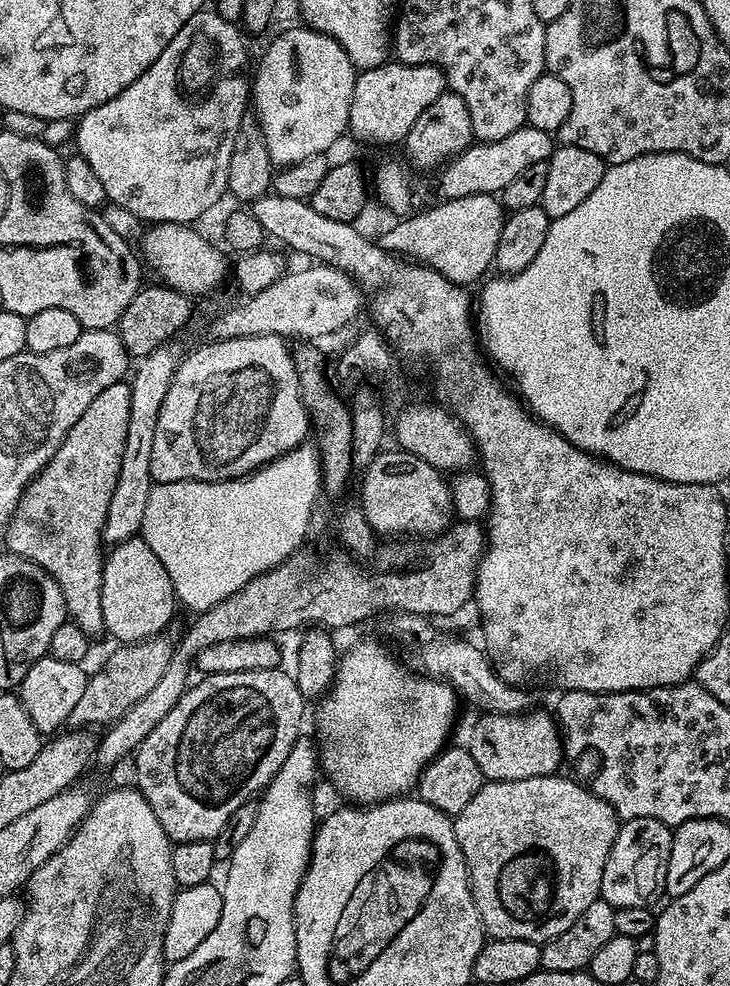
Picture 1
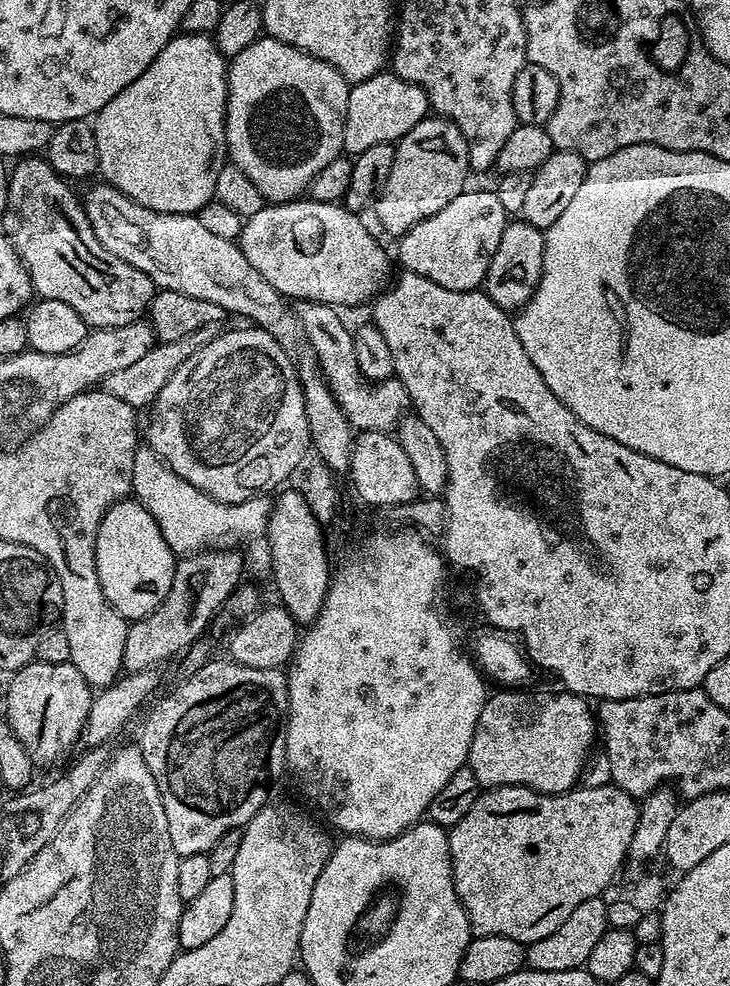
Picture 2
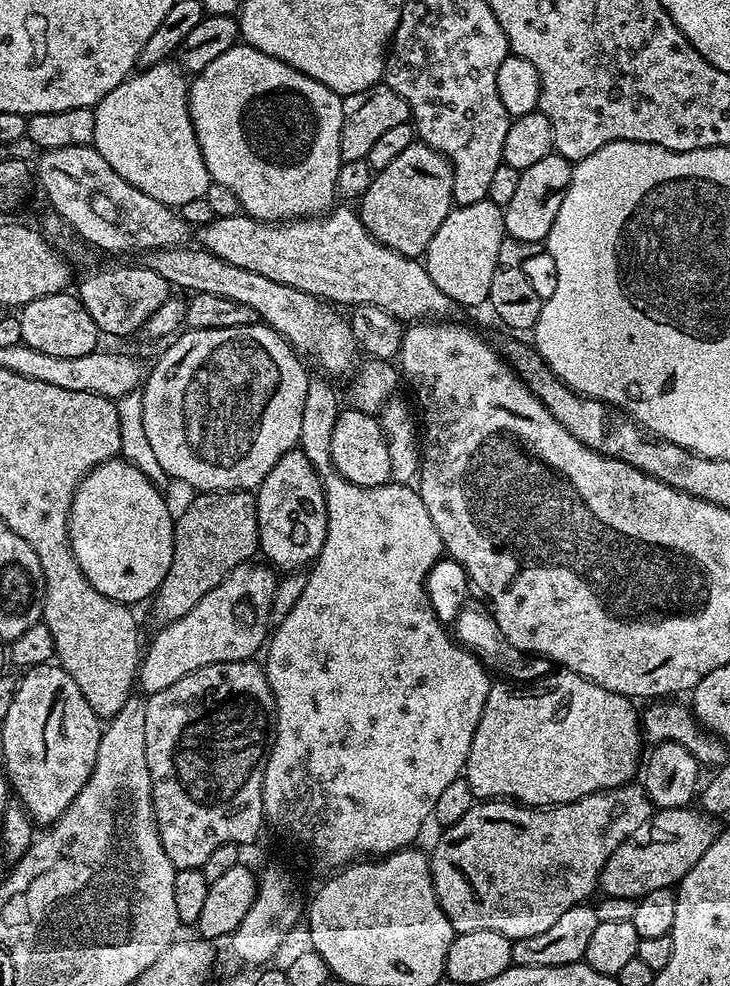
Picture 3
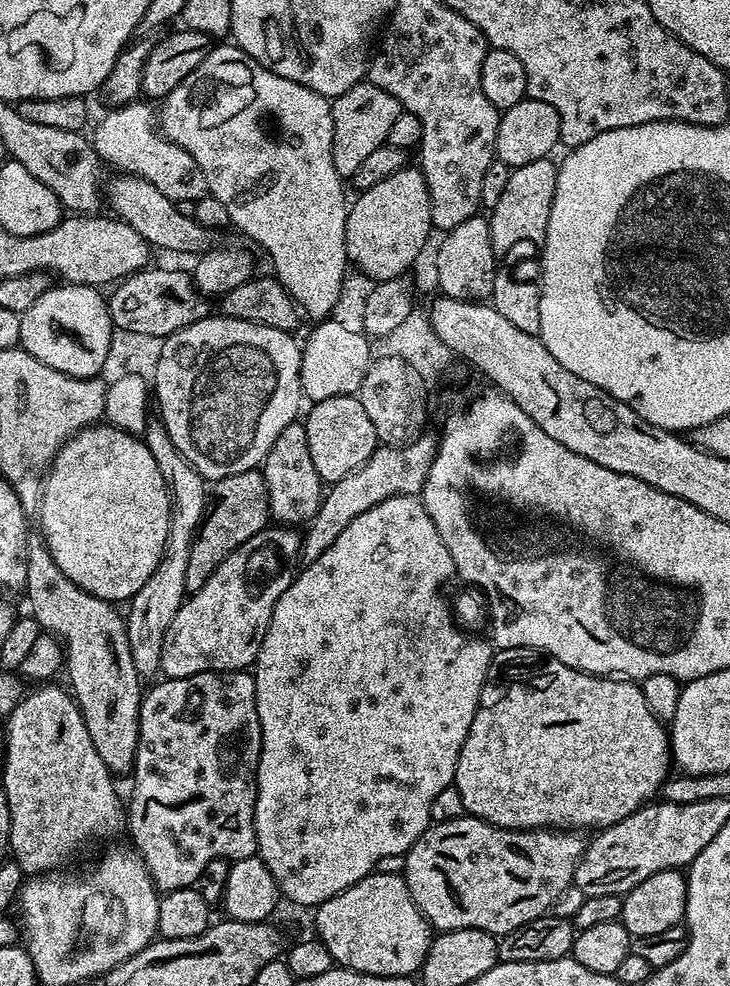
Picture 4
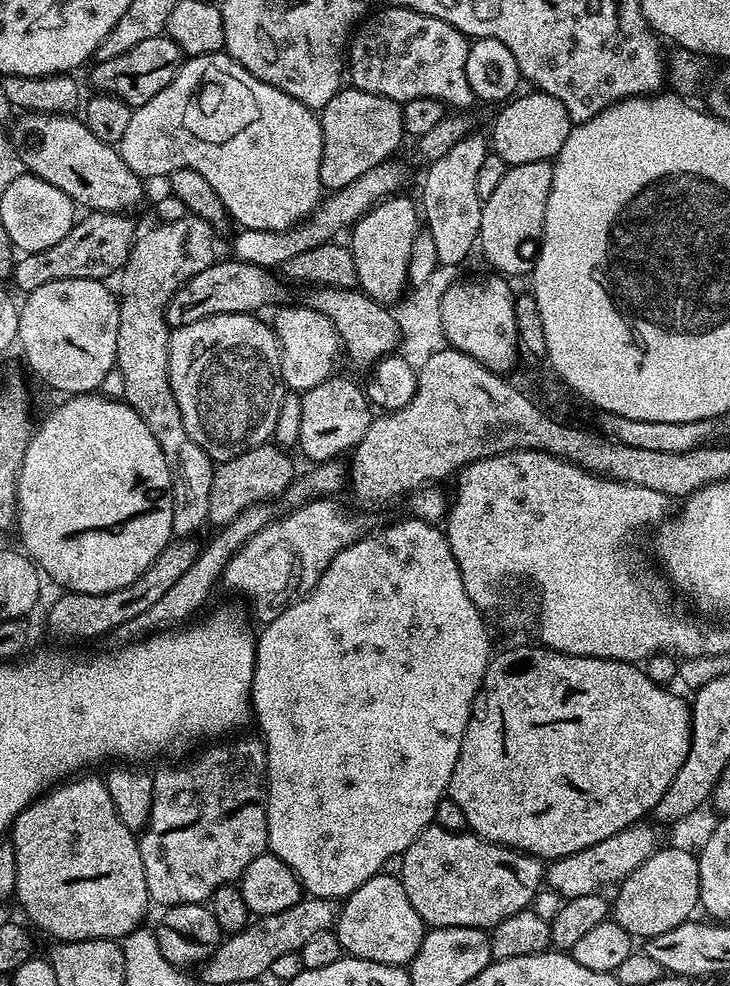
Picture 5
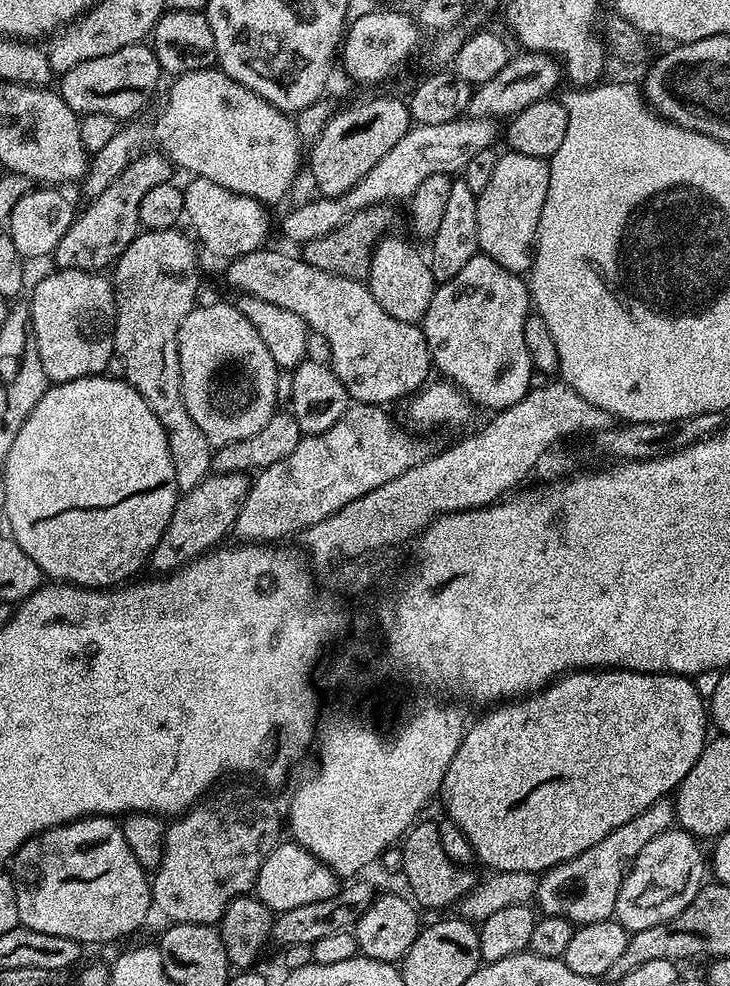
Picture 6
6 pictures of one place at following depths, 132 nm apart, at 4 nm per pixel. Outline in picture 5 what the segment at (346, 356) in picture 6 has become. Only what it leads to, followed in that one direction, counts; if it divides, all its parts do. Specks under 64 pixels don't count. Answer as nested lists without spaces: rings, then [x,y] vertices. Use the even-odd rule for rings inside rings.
[[[235,258],[223,260],[202,270],[202,274],[194,274],[194,278],[186,281],[173,294],[164,312],[164,317],[168,319],[169,329],[190,326],[190,322],[198,322],[202,318],[210,318],[223,312],[256,314],[261,311],[259,308],[263,304],[272,304],[283,294],[285,285],[278,279],[275,271],[253,264],[243,264]],[[317,287],[306,298],[306,304],[321,311],[333,323],[343,351],[356,364],[372,366],[385,356],[395,353],[400,342],[399,326],[396,317],[385,305],[379,304],[356,288]]]

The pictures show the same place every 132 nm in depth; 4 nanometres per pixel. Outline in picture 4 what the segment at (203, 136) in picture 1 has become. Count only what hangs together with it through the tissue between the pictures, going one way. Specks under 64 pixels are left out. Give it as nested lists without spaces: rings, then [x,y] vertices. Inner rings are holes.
[[[148,102],[122,104],[108,110],[100,120],[94,137],[97,155],[105,165],[120,168],[121,173],[129,176],[141,176],[150,186],[162,190],[171,200],[195,200],[209,195],[208,183],[194,158],[182,146],[164,139],[164,133],[158,127],[158,116]]]

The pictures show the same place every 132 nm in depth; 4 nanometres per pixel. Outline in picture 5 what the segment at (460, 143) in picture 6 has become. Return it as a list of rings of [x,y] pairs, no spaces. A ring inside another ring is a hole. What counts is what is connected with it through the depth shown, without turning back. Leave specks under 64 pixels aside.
[[[389,158],[384,163],[374,166],[374,170],[366,170],[366,174],[350,182],[350,186],[337,188],[331,194],[325,195],[310,216],[301,220],[299,224],[295,224],[293,228],[287,228],[284,232],[240,228],[237,231],[236,241],[232,244],[233,250],[236,251],[233,252],[235,259],[243,264],[276,270],[286,262],[290,262],[294,254],[302,254],[306,250],[329,243],[343,228],[345,231],[351,229],[353,224],[357,224],[375,204],[401,191],[400,168],[394,161],[395,159]]]

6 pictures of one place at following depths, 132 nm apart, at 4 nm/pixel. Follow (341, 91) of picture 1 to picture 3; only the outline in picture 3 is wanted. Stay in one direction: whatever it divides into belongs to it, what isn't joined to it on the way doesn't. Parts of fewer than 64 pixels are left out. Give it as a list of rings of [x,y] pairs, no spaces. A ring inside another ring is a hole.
[[[237,42],[226,54],[218,54],[210,66],[195,73],[188,90],[188,113],[194,126],[194,134],[198,138],[198,146],[202,150],[202,158],[206,162],[206,170],[212,176],[213,184],[226,186],[234,198],[238,198],[243,215],[252,216],[256,220],[283,222],[286,220],[303,220],[323,216],[337,203],[336,183],[338,170],[342,163],[340,158],[340,131],[342,130],[342,97],[334,90],[322,86],[314,78],[294,70],[294,66],[286,66],[286,62],[278,62],[278,58],[270,58],[270,54],[262,54],[262,50],[254,50],[250,45]]]

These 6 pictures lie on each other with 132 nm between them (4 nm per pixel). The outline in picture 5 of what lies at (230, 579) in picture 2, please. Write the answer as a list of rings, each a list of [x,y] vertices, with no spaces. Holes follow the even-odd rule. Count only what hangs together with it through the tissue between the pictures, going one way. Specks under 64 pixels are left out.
[[[275,442],[259,444],[234,458],[217,463],[214,482],[210,482],[210,514],[208,524],[219,530],[234,522],[242,510],[255,504],[272,502],[292,484],[296,476],[296,464],[285,449]]]

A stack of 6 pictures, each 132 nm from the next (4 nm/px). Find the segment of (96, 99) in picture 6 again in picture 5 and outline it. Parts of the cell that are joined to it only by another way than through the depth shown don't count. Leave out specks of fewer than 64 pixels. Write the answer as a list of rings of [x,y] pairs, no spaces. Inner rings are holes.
[[[166,34],[146,38],[146,42],[138,42],[138,46],[126,50],[126,54],[118,54],[118,58],[93,63],[92,84],[96,87],[93,89],[100,94],[119,96],[135,110],[150,102],[158,90],[165,88],[176,77],[181,63],[180,48]]]

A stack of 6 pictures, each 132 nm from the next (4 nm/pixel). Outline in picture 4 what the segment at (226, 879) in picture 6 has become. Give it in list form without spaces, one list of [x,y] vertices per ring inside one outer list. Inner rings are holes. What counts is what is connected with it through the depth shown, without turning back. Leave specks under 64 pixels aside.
[[[241,670],[239,672],[199,672],[193,676],[186,678],[174,678],[173,680],[164,678],[161,679],[161,684],[156,684],[152,689],[143,693],[140,702],[140,733],[138,734],[138,742],[136,743],[136,762],[134,765],[134,775],[132,780],[132,801],[127,801],[126,804],[126,828],[128,824],[128,832],[132,835],[130,840],[131,845],[140,853],[144,859],[144,864],[148,868],[148,873],[153,882],[155,882],[157,889],[161,893],[173,892],[174,890],[182,890],[183,888],[191,888],[197,883],[202,874],[202,870],[210,862],[215,860],[234,861],[241,860],[247,856],[257,855],[256,850],[256,827],[254,826],[254,814],[256,813],[256,771],[258,770],[258,762],[260,761],[260,751],[262,750],[262,726],[258,722],[258,706],[256,705],[256,677],[251,671]]]

